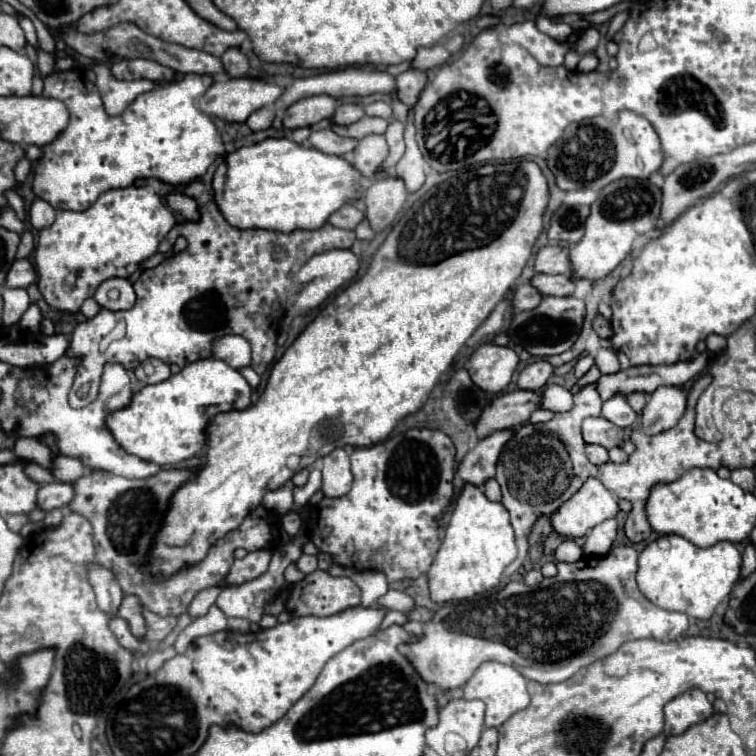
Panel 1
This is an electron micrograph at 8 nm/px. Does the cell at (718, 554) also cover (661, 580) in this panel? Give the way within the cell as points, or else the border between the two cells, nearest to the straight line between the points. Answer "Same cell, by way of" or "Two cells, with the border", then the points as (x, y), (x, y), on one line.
Same cell, by way of (715, 560), (686, 571), (663, 574)

